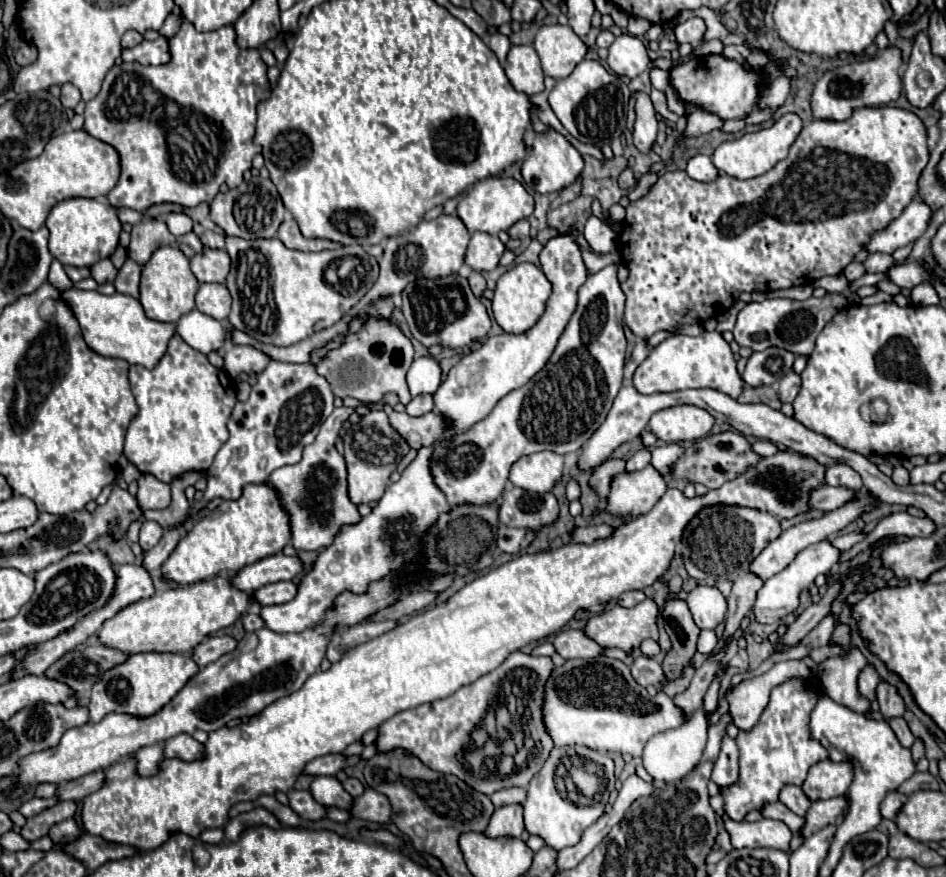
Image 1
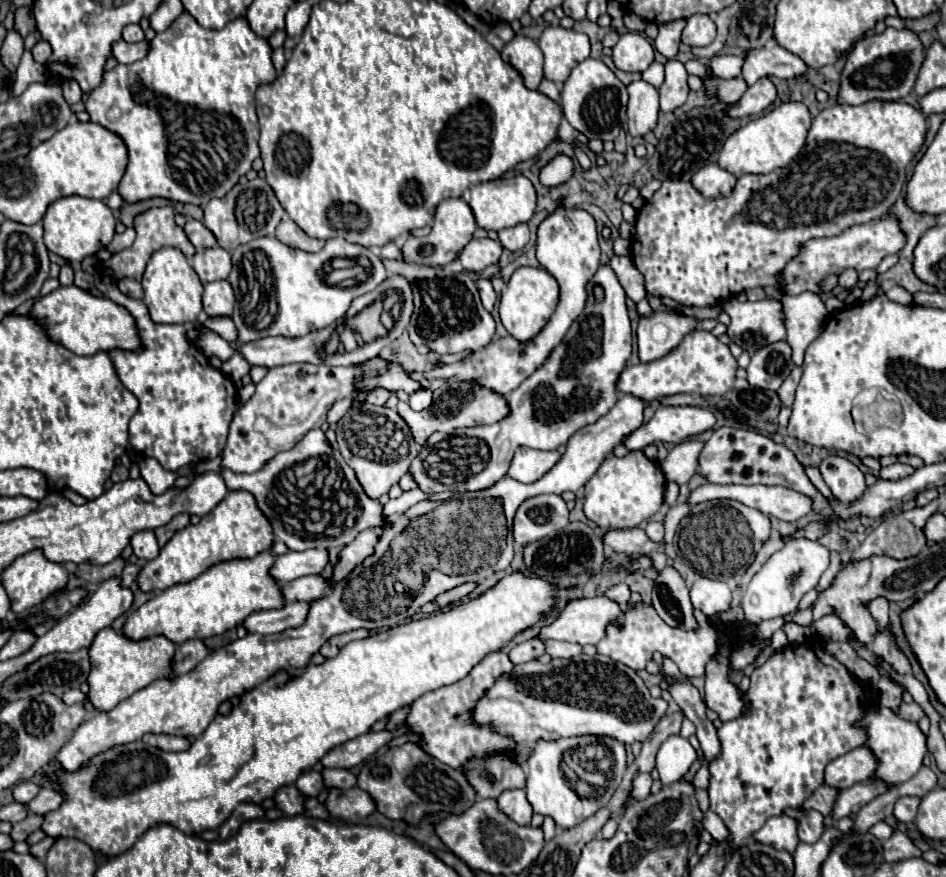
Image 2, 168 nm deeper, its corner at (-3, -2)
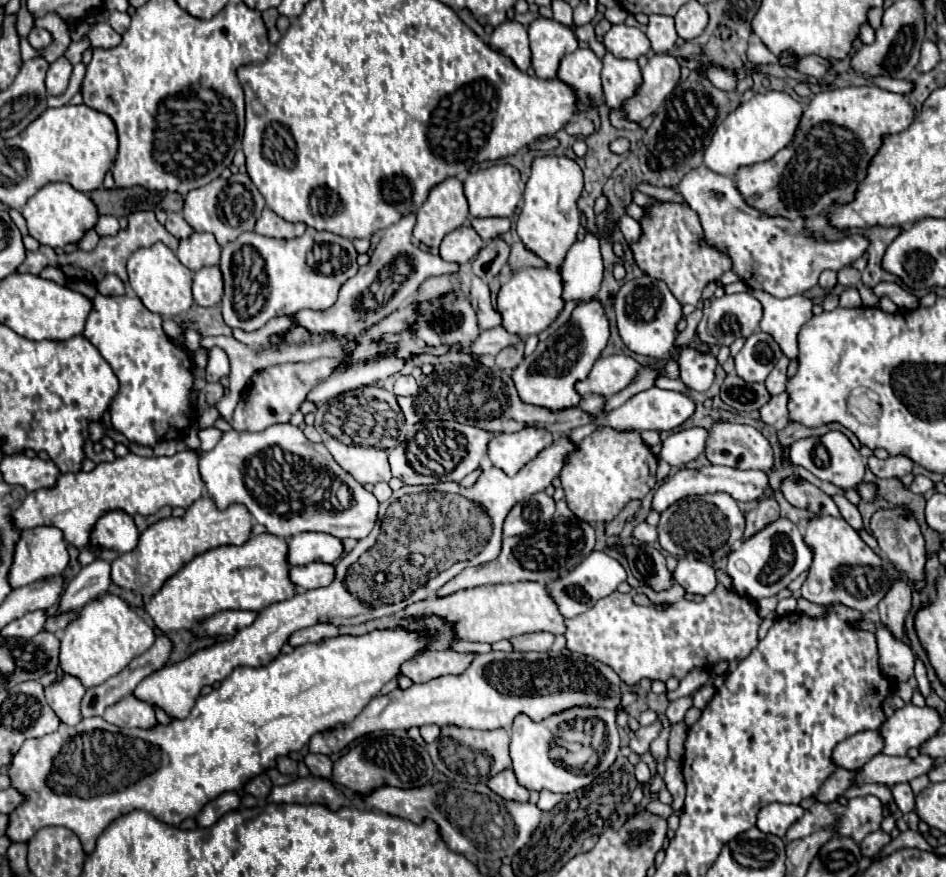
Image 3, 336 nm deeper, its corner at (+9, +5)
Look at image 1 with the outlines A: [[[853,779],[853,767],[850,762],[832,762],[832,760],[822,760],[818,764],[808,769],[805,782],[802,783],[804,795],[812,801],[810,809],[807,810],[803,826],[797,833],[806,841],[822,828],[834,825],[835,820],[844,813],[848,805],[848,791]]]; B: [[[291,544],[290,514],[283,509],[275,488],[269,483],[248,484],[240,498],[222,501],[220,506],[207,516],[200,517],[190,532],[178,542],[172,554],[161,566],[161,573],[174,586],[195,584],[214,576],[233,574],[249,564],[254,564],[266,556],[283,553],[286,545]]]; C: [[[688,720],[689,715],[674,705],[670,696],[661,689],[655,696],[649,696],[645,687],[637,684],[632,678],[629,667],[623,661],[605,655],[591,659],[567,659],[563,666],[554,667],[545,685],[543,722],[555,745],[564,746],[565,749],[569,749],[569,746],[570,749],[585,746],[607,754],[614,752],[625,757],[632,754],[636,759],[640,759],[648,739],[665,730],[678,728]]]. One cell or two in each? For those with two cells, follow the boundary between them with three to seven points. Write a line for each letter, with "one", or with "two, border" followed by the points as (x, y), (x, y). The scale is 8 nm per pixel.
A: two, border (847, 796), (842, 794), (812, 802)
B: one
C: one

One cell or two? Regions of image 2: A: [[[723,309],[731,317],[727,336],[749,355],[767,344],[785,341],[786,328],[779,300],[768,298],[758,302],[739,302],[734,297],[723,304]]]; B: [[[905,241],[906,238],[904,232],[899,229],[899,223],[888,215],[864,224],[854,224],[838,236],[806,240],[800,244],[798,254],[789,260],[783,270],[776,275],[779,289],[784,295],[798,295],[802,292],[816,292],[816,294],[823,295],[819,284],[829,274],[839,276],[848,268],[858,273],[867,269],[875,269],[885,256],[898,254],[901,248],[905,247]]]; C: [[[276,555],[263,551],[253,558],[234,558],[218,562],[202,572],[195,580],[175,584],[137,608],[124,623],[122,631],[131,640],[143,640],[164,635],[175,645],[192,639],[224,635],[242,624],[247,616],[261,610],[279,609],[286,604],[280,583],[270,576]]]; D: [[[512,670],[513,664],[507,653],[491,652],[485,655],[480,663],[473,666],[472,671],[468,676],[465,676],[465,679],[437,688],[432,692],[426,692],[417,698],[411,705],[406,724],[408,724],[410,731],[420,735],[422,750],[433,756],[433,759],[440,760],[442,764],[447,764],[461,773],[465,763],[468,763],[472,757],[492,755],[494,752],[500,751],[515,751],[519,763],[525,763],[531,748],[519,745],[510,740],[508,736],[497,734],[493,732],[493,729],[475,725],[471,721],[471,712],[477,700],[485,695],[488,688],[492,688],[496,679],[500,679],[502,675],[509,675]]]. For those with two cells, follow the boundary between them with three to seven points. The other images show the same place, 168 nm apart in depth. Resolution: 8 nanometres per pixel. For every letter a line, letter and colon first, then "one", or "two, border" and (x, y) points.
A: one
B: one
C: one
D: one

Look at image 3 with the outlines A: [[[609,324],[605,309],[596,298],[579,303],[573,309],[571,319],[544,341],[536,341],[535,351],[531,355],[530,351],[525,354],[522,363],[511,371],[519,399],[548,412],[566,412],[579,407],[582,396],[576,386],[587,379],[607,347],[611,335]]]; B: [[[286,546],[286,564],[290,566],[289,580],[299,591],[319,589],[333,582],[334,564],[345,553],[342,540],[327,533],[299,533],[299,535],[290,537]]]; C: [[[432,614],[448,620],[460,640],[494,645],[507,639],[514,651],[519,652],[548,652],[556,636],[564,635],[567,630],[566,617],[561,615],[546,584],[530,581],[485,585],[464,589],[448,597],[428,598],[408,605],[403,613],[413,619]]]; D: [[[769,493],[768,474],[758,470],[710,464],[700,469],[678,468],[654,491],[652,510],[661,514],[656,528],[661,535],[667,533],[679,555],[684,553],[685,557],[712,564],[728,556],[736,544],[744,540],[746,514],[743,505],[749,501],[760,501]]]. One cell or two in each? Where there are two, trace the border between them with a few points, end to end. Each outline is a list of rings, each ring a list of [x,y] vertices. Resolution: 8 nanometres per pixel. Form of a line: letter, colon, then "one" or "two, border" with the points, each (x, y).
A: one
B: two, border (333, 564), (313, 561), (290, 567)
C: two, border (555, 636), (550, 632), (539, 631), (514, 636), (510, 640)
D: two, border (742, 505), (727, 492), (706, 492), (698, 495), (684, 496), (659, 513)

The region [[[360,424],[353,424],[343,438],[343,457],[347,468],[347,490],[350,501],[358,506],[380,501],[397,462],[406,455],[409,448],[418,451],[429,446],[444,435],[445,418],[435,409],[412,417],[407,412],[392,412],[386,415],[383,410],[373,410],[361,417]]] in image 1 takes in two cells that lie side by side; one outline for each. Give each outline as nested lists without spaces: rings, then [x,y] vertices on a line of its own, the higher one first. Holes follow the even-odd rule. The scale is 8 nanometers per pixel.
[[[435,409],[419,417],[409,416],[403,411],[394,411],[388,415],[388,421],[408,443],[408,447],[417,451],[440,439],[446,427],[445,418],[442,418]]]
[[[373,410],[369,414],[363,415],[359,423],[353,424],[343,438],[343,457],[347,468],[348,497],[356,506],[380,501],[387,485],[390,483],[389,479],[396,469],[397,462],[409,451],[408,443],[398,434],[397,430],[394,430],[393,426],[390,426],[388,415],[383,410]]]

